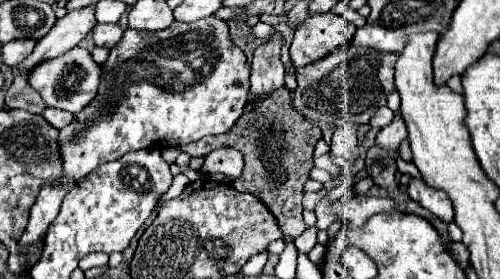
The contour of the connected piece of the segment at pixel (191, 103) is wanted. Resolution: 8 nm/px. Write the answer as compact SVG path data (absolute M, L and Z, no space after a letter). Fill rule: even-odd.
M208 16L196 22L174 22L170 28L158 32L126 28L122 40L110 50L108 60L102 64L102 76L96 98L84 110L74 114L74 120L68 126L64 126L58 134L62 174L56 184L40 188L38 198L30 206L28 226L18 238L18 248L26 250L44 240L50 222L58 216L58 208L64 196L76 186L80 178L84 178L100 164L112 162L132 150L160 146L164 142L166 146L176 148L186 146L190 142L198 142L204 136L218 136L228 132L234 126L234 122L242 116L244 104L248 100L248 76L250 68L244 52L232 44L226 20L220 20L216 16ZM146 84L158 86L162 90L146 90Z

